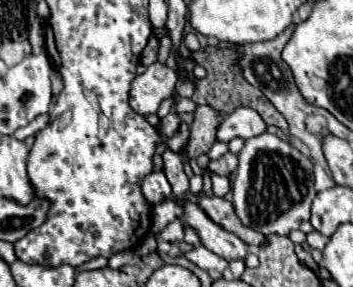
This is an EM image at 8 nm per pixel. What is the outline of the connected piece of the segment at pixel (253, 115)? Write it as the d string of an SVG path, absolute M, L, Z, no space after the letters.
M240 107L220 121L216 129L216 139L222 143L230 143L234 137L250 139L264 131L266 131L266 123L262 121L262 117L254 109Z

